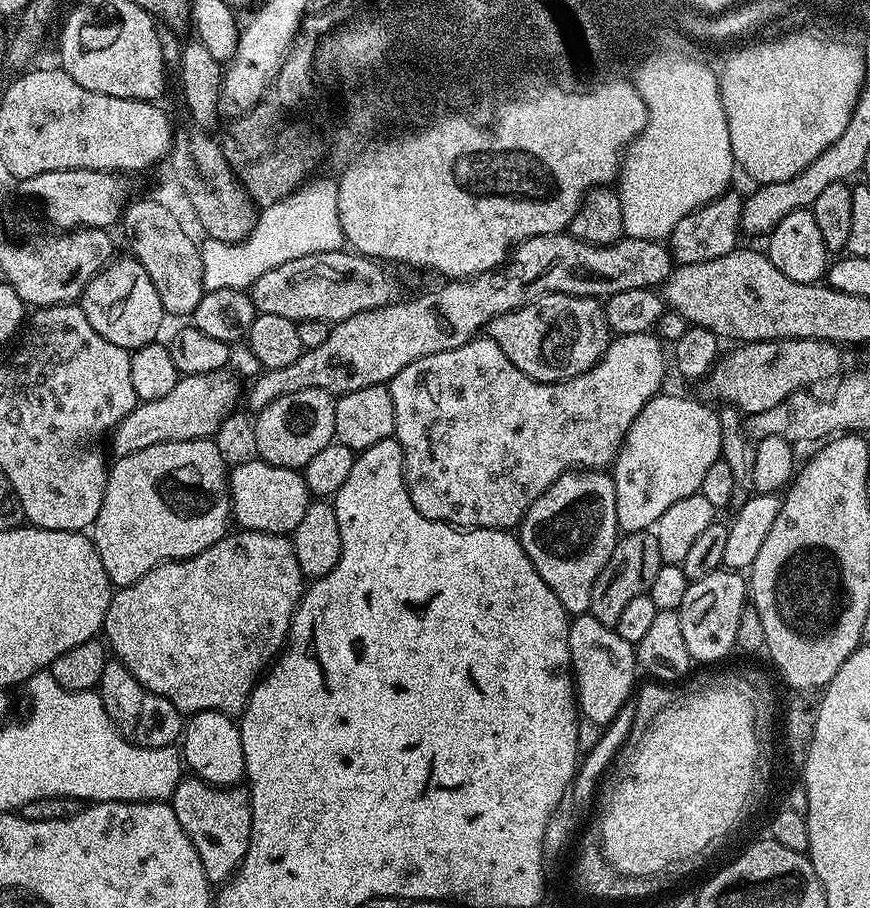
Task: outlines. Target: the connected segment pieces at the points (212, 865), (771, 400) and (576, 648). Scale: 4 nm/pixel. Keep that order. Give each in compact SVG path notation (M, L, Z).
M192 774L176 785L170 803L174 814L178 814L178 822L182 822L182 830L186 830L190 842L194 842L198 858L202 858L202 870L206 870L209 885L223 885L239 868L250 846L252 806L249 793L240 786L216 787Z
M754 340L740 342L729 348L732 349L729 352L727 349L717 359L712 371L706 377L708 392L710 395L724 400L720 402L740 409L741 413L747 414L749 417L770 410L781 404L786 398L790 398L790 394L812 386L808 384L816 384L819 380L826 379L827 376L834 375L833 377L835 377L841 371L841 369L839 370L841 349L828 340Z
M585 614L571 617L568 625L568 649L572 655L574 699L578 705L579 715L601 726L607 726L623 704L633 699L634 689L638 684L635 647L626 642L626 638L619 636L615 627L598 622L598 618L594 618L591 614Z

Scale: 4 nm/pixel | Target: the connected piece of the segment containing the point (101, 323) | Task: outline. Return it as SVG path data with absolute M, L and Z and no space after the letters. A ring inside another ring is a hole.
M131 255L113 259L84 288L82 307L90 326L114 342L114 346L135 350L153 343L160 332L160 323L166 320L161 299L154 288L154 282L143 266Z

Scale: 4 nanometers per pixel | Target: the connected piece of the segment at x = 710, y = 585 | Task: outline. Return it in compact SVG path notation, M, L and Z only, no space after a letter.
M723 566L717 572L706 574L706 578L698 578L689 583L686 598L682 598L682 606L678 610L682 622L682 635L686 637L686 650L690 650L693 661L720 660L728 656L736 648L738 638L738 622L742 618L742 610L746 606L746 580L739 571L729 570Z

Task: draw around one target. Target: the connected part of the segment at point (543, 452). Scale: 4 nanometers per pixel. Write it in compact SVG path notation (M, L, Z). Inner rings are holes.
M655 331L642 334L626 334L609 339L608 349L600 355L600 361L590 370L578 374L569 380L559 380L556 384L543 384L537 380L531 380L506 354L502 354L502 346L498 346L493 340L487 338L473 338L467 340L462 346L458 346L449 352L442 354L430 354L426 358L418 358L418 362L410 362L406 370L402 370L388 384L390 398L394 398L394 422L396 423L395 440L402 446L404 455L404 483L410 494L410 502L414 502L414 510L431 520L437 520L443 524L451 524L459 530L471 530L473 528L499 528L512 530L519 525L520 520L526 514L526 510L537 498L555 482L563 472L573 470L604 470L615 461L620 452L620 446L634 418L646 406L651 396L661 391L660 383L664 380L664 360L666 364L666 348Z

